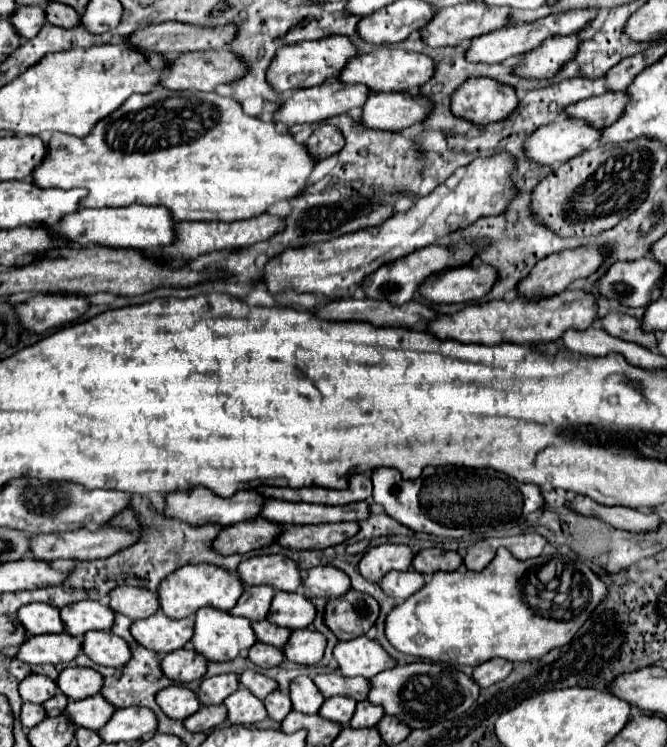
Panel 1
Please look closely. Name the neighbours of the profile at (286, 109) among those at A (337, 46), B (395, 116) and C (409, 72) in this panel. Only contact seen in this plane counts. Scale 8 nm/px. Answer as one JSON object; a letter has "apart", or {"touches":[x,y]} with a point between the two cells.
{"A":{"touches":[312,85]},"B":{"touches":[365,101]},"C":{"touches":[356,82]}}

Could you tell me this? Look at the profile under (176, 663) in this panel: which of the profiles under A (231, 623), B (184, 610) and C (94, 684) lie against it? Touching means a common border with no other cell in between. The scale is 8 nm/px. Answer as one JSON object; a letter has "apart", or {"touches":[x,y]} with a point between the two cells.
{"A":{"touches":[199,652]},"B":"apart","C":"apart"}

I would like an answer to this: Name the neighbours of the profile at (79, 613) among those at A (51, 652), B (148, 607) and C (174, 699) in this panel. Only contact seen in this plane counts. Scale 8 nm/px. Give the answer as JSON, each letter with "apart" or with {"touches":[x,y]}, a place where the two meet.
{"A":{"touches":[73,635]},"B":{"touches":[111,608]},"C":"apart"}

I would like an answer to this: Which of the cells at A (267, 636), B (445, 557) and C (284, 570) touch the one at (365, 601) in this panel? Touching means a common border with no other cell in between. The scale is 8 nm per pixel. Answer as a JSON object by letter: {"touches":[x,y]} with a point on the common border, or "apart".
{"A":"apart","B":"apart","C":"apart"}

